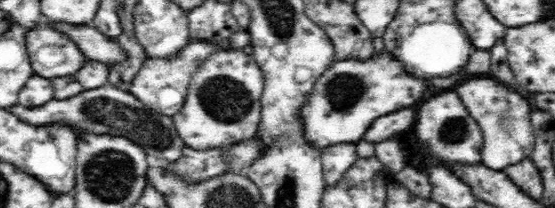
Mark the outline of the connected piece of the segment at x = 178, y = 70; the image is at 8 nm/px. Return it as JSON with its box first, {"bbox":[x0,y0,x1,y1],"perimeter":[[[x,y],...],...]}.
{"bbox":[127,29,251,116],"perimeter":[[[241,29],[231,34],[228,38],[221,40],[218,45],[206,41],[192,41],[177,54],[177,57],[170,57],[170,60],[165,58],[146,59],[142,68],[136,72],[136,76],[133,76],[132,80],[130,80],[130,86],[128,86],[127,90],[134,97],[138,97],[150,110],[161,115],[173,116],[182,109],[190,78],[196,72],[197,67],[202,62],[205,62],[206,58],[210,57],[210,54],[214,53],[214,50],[218,48],[241,50],[244,46],[250,44],[251,38],[246,29]]]}

